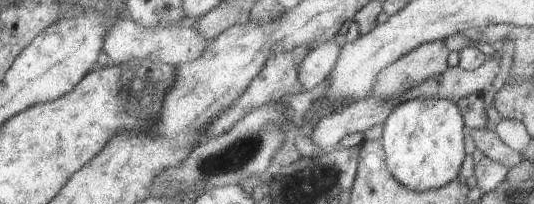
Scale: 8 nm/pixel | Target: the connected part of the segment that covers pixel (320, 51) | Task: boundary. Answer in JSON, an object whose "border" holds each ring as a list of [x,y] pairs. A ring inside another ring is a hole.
{"border":[[[329,42],[314,45],[312,51],[306,56],[306,59],[299,67],[299,80],[302,84],[303,91],[312,91],[330,75],[334,69],[340,54],[342,53],[340,45]]]}

